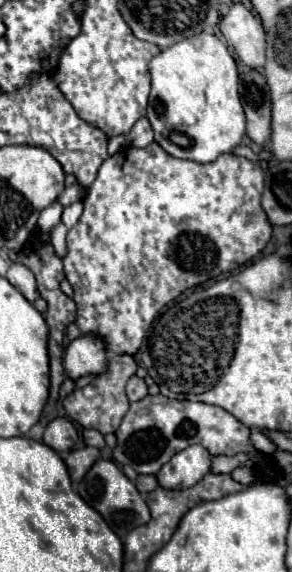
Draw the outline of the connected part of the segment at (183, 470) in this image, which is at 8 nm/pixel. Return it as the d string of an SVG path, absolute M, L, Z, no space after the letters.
M194 444L174 454L172 460L160 468L156 474L158 484L162 488L190 488L210 472L210 458L212 456L206 452L206 448Z

